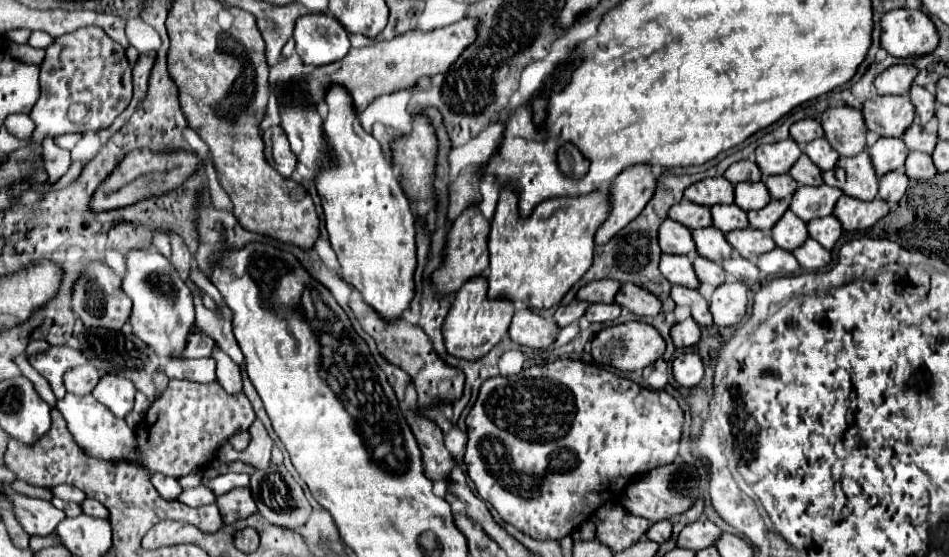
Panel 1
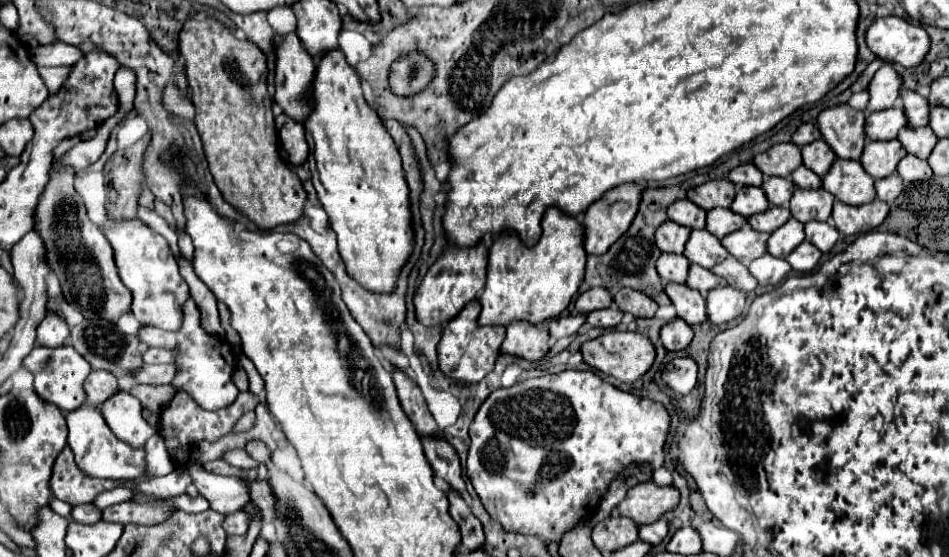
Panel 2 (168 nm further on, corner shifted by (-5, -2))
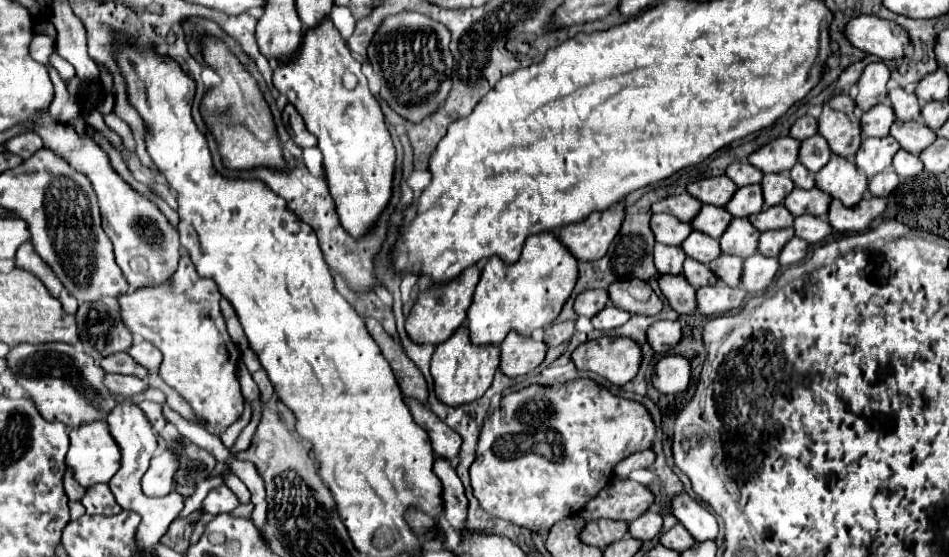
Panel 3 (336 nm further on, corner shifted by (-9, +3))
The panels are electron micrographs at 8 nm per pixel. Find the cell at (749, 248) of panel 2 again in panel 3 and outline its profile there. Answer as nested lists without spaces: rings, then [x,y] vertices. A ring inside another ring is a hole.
[[[733,218],[729,228],[723,232],[719,244],[723,254],[735,254],[739,258],[753,256],[757,252],[757,242],[759,242],[759,230],[751,226],[747,218]]]

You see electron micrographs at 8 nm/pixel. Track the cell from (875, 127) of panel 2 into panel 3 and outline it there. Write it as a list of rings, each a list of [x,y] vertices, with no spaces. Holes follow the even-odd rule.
[[[889,104],[873,106],[869,112],[861,114],[861,136],[879,137],[889,136],[889,128],[895,122],[895,114]]]

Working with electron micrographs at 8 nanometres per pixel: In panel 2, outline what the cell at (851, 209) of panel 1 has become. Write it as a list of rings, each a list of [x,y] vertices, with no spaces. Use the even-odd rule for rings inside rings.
[[[875,199],[865,205],[845,205],[837,201],[833,205],[833,223],[839,233],[843,235],[855,235],[855,233],[867,233],[879,227],[885,217],[889,215],[889,205]]]

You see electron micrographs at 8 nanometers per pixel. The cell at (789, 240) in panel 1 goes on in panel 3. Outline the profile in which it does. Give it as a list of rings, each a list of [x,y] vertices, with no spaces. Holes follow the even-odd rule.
[[[787,228],[787,230],[769,230],[769,232],[763,232],[759,236],[759,246],[757,246],[757,252],[763,254],[763,256],[773,256],[777,258],[779,256],[779,250],[783,248],[783,244],[793,236],[793,230]]]

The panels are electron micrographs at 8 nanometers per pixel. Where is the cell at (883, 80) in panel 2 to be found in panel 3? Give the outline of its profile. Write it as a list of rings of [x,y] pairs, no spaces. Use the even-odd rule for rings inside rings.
[[[875,62],[875,64],[869,64],[861,78],[857,80],[857,98],[855,98],[855,106],[861,110],[861,112],[867,112],[871,110],[873,106],[881,104],[887,100],[887,80],[889,80],[889,70],[883,62]]]

